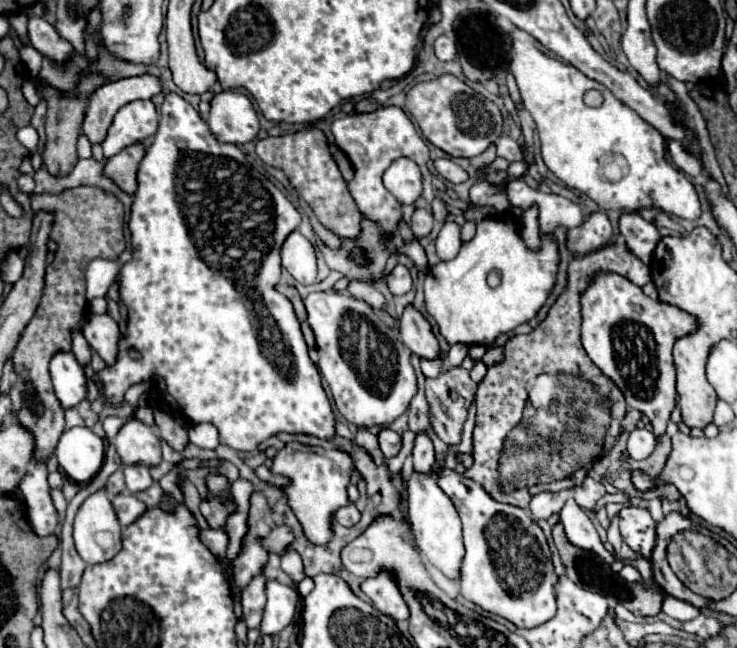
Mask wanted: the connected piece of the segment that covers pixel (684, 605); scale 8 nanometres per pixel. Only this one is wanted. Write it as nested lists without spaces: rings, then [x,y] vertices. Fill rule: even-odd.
[[[665,595],[663,613],[667,613],[673,619],[679,619],[679,621],[689,621],[689,619],[693,619],[693,617],[699,615],[699,609],[693,607],[693,605],[689,605],[687,601],[681,601],[681,599]]]

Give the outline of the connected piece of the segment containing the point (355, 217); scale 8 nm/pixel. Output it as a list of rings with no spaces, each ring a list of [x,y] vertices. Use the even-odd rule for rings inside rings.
[[[311,127],[307,131],[299,133],[289,133],[289,135],[279,135],[279,137],[267,137],[257,141],[257,155],[271,167],[279,167],[285,171],[289,177],[289,183],[297,193],[309,203],[313,213],[319,217],[319,221],[331,229],[333,233],[349,239],[357,239],[361,229],[361,213],[355,207],[353,197],[347,191],[347,183],[341,177],[341,171],[337,169],[331,153],[327,139],[321,129]]]

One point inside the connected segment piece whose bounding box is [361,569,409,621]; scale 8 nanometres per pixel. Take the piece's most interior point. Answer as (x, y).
(382, 590)

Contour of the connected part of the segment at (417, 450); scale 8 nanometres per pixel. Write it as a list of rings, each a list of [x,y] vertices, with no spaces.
[[[417,433],[415,445],[413,445],[413,469],[419,473],[431,473],[435,461],[433,443],[425,433]]]

